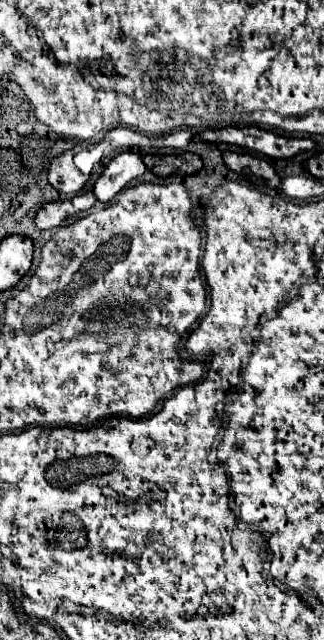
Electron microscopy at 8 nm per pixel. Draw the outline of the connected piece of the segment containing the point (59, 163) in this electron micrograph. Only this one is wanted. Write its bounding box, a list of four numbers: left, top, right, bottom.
[48,150,88,194]

